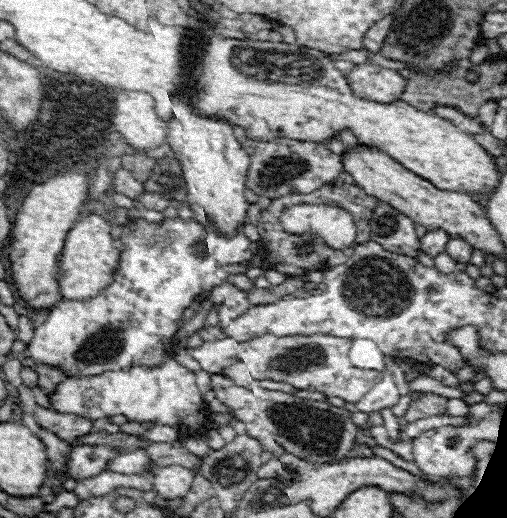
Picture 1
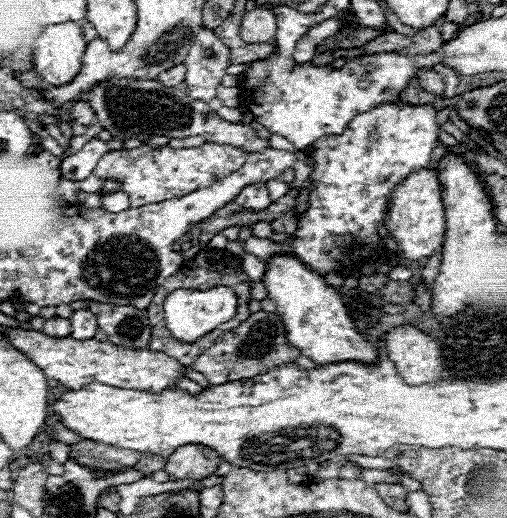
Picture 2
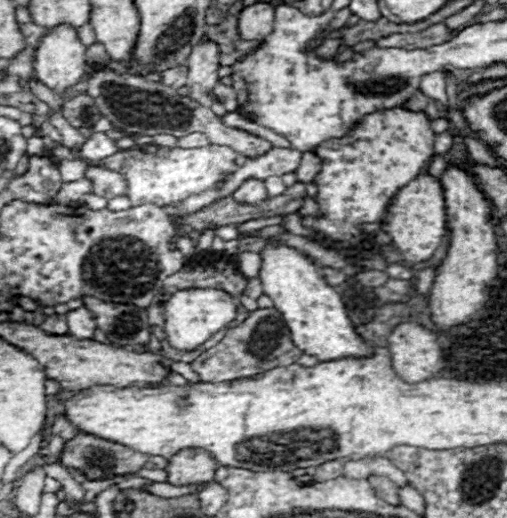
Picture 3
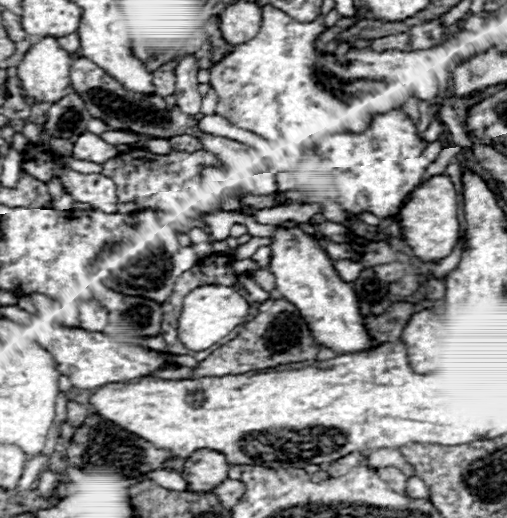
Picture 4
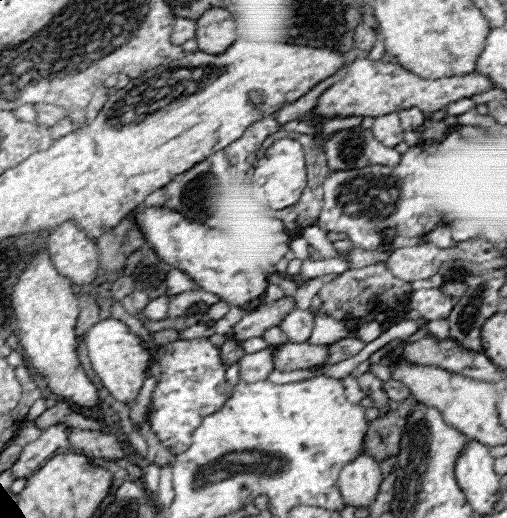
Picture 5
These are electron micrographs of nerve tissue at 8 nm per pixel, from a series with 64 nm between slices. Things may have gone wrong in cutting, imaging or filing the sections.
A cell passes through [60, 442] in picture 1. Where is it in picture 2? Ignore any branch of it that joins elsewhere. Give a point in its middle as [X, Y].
[364, 2]

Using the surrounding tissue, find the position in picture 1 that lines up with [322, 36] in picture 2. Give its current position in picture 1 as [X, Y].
[117, 455]

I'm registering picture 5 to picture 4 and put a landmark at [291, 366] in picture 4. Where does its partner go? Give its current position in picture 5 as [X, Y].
[184, 168]

